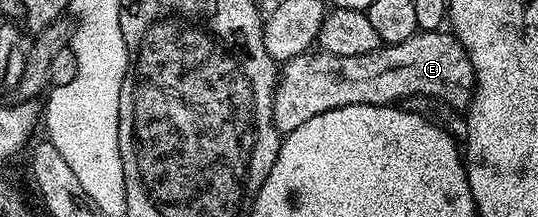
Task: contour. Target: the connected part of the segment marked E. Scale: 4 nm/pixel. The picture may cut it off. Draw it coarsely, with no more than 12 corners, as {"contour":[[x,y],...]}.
{"contour":[[449,30],[371,54],[310,50],[280,65],[273,125],[434,96],[473,99]]}

